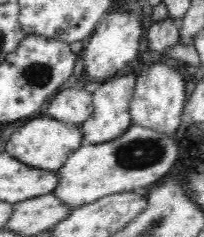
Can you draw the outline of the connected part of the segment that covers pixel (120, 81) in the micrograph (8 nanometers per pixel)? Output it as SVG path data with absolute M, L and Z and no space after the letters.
M130 73L110 77L92 93L93 114L80 125L84 143L110 142L128 131L132 125L129 109L136 76Z

